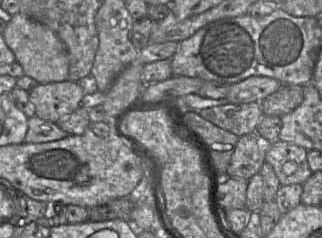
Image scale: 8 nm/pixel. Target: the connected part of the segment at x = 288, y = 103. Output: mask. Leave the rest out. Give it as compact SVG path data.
M283 85L260 103L264 116L281 117L296 109L304 99L304 86Z

